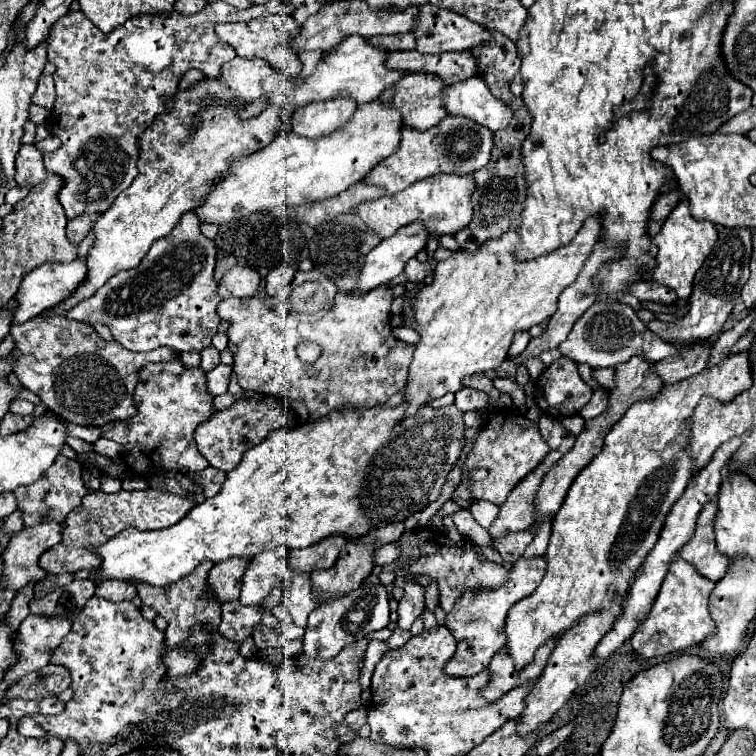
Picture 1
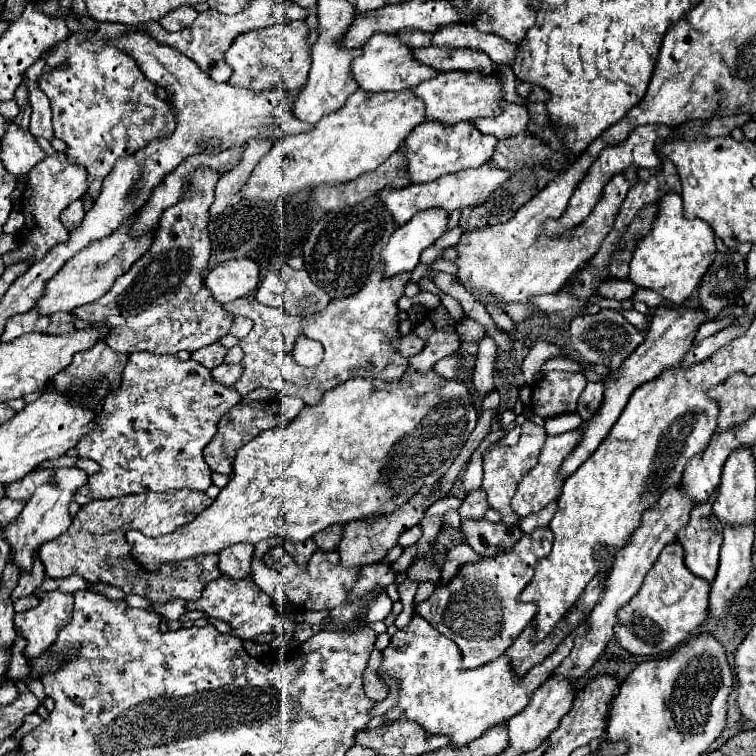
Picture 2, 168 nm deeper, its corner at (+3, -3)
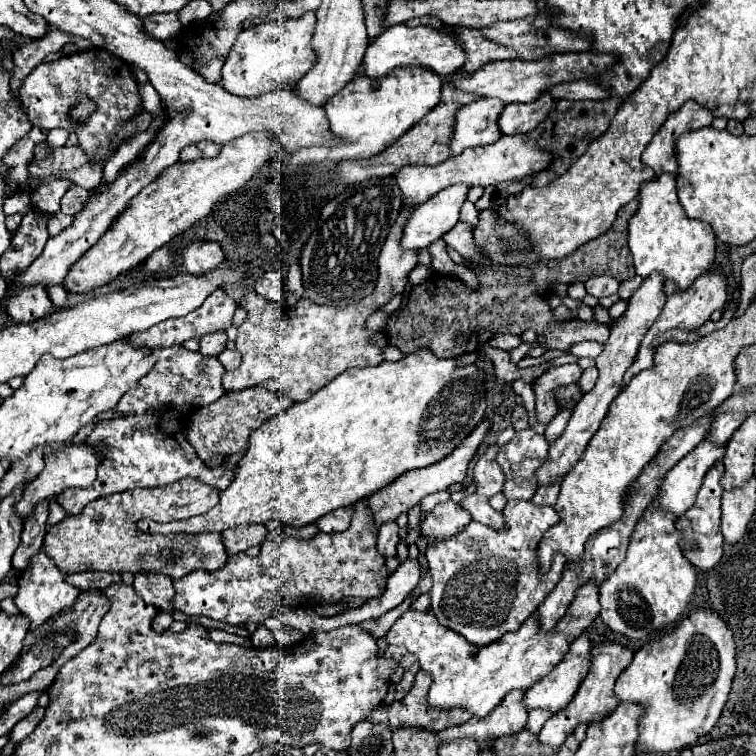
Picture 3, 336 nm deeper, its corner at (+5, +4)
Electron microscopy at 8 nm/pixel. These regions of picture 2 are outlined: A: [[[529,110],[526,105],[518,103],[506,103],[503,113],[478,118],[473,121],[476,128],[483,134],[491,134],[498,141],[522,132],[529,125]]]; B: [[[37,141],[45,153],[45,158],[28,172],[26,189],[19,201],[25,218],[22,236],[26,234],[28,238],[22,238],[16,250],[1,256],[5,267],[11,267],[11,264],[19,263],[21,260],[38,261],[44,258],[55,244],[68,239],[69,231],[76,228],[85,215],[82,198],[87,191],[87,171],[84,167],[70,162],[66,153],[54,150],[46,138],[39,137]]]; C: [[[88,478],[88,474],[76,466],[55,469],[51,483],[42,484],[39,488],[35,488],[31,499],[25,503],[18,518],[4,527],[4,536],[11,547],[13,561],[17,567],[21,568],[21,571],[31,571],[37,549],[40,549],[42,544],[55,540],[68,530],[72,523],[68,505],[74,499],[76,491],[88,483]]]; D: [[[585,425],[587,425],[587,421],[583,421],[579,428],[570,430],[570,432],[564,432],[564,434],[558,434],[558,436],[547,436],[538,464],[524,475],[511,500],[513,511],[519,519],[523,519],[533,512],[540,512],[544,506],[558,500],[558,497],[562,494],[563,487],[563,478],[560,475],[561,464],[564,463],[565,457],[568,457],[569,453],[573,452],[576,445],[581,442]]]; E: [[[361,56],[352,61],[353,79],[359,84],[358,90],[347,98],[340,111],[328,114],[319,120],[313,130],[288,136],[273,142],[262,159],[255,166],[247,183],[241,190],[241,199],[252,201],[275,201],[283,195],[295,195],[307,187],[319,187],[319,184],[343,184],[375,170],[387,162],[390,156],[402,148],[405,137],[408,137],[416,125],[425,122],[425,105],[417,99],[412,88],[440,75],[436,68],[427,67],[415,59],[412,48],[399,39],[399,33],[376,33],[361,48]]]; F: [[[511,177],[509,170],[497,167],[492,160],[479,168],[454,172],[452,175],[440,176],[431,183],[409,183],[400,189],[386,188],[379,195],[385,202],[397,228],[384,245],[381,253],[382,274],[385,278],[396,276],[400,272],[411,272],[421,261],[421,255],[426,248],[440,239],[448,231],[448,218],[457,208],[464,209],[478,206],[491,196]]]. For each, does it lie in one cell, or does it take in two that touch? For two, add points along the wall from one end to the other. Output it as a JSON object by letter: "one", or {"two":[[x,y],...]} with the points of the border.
{"A":"one","B":{"two":[[81,199],[72,201],[59,214],[61,223],[69,230]]},"C":"one","D":"one","E":{"two":[[359,87],[368,91],[379,92],[411,89]]},"F":{"two":[[449,213],[442,208],[418,211],[405,223],[397,227]]}}

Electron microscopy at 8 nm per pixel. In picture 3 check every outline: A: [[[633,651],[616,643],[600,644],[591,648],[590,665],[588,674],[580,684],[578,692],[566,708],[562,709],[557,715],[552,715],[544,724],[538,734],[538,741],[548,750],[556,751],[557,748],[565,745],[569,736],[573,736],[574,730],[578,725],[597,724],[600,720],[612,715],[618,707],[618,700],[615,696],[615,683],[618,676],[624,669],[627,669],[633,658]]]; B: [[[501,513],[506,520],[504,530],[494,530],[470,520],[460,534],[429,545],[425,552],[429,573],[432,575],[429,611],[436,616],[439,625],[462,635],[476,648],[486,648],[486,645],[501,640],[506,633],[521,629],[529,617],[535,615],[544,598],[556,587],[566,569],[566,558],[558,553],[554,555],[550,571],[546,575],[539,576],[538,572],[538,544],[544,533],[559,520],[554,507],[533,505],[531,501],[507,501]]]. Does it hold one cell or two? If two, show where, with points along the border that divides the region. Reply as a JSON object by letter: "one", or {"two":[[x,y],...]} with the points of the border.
{"A":"one","B":"one"}

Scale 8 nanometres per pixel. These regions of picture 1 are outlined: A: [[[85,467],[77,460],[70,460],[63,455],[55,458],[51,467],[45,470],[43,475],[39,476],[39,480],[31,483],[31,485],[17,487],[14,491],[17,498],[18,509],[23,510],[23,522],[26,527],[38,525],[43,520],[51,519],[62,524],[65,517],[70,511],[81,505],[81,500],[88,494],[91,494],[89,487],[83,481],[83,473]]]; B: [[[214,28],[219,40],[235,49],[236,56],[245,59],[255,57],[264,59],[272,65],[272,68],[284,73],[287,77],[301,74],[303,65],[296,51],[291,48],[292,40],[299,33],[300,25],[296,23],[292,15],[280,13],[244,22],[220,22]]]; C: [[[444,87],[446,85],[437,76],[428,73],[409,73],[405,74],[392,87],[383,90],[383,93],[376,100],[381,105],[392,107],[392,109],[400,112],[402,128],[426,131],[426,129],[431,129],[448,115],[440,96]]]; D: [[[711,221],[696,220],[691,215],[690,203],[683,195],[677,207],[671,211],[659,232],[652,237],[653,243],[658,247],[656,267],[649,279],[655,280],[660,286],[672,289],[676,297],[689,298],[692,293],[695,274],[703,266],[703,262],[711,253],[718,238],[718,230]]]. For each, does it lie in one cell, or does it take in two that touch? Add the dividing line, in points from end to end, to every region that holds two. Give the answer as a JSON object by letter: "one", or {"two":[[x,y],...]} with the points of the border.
{"A":"one","B":"one","C":"one","D":"one"}

